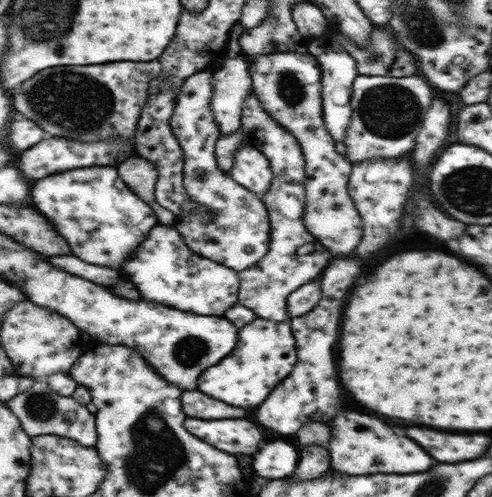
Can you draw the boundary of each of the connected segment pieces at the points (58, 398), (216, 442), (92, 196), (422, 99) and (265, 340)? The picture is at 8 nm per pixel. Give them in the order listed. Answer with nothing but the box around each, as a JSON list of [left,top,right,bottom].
[[6,379,97,446],[184,418,264,454],[32,165,159,268],[343,74,432,164],[198,318,298,408]]

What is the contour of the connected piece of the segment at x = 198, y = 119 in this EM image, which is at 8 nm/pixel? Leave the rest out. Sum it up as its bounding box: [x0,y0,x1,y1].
[170,69,270,270]

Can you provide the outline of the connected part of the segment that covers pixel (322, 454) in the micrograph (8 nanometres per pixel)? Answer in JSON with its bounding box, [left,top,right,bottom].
[286,444,331,480]

